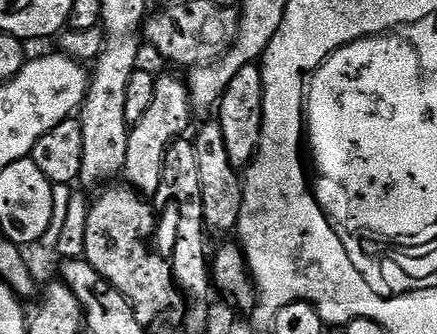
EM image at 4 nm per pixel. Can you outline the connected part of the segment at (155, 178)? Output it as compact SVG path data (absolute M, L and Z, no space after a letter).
M160 74L155 83L155 99L151 107L139 119L139 123L131 126L127 139L127 159L123 170L123 177L132 188L146 198L162 192L163 171L165 170L165 156L172 141L180 141L186 136L189 124L195 118L193 102L189 100L189 87L184 80L181 81L171 74Z

